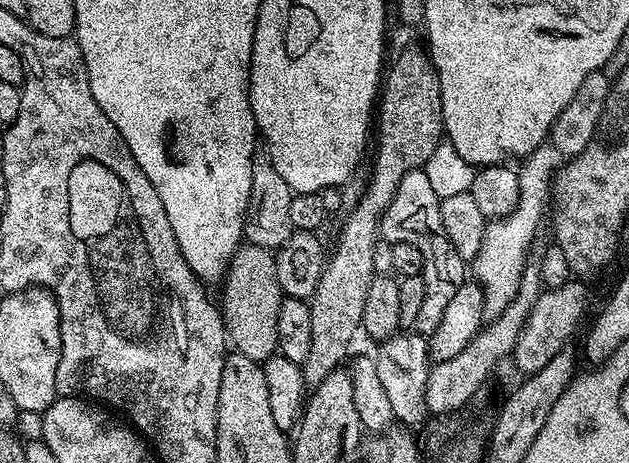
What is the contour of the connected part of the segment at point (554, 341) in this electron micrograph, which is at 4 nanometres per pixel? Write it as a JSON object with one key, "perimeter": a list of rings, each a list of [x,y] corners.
{"perimeter":[[[570,279],[559,289],[545,289],[539,299],[531,307],[531,315],[527,315],[527,323],[517,336],[517,342],[511,354],[511,361],[517,364],[521,375],[538,373],[559,355],[569,344],[573,332],[581,325],[585,317],[585,308],[589,305],[589,293],[577,279]]]}

